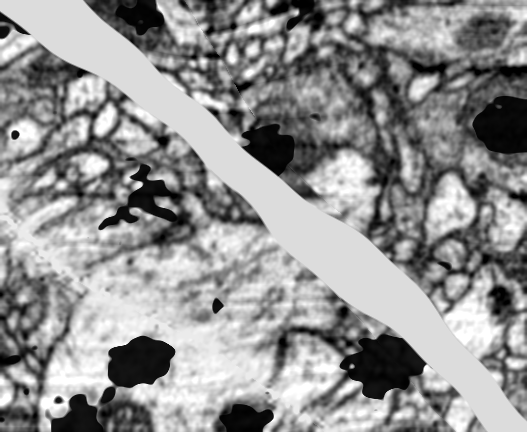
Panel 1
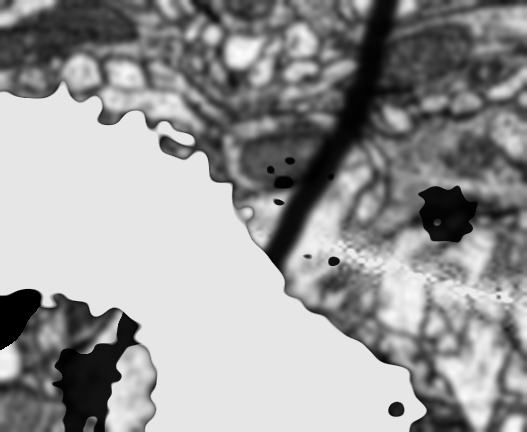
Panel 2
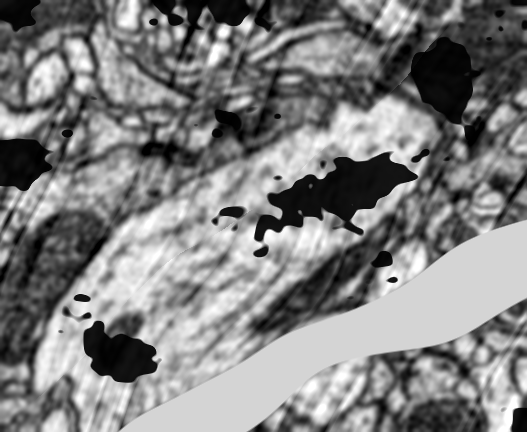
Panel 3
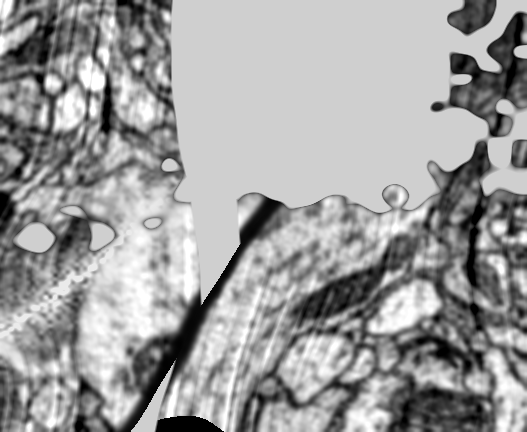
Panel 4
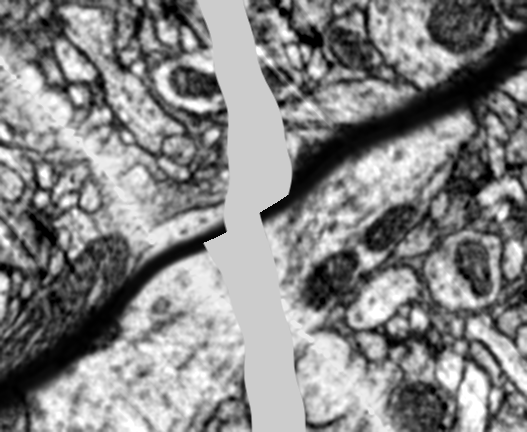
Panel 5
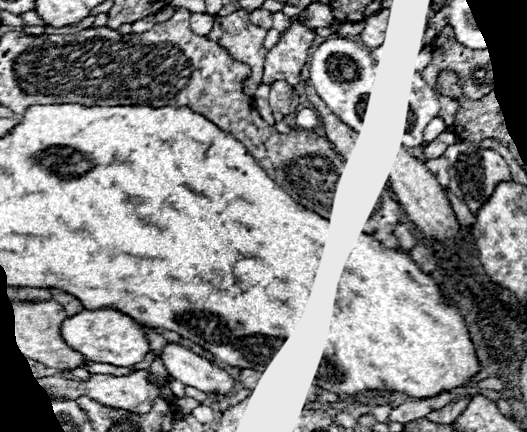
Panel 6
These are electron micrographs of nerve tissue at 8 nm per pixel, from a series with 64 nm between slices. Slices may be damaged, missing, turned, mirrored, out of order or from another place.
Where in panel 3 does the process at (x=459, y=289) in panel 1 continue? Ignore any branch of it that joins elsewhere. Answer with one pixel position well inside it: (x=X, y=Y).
(x=465, y=343)

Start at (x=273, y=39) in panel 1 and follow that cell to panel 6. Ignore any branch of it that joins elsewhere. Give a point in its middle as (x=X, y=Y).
(x=435, y=148)

